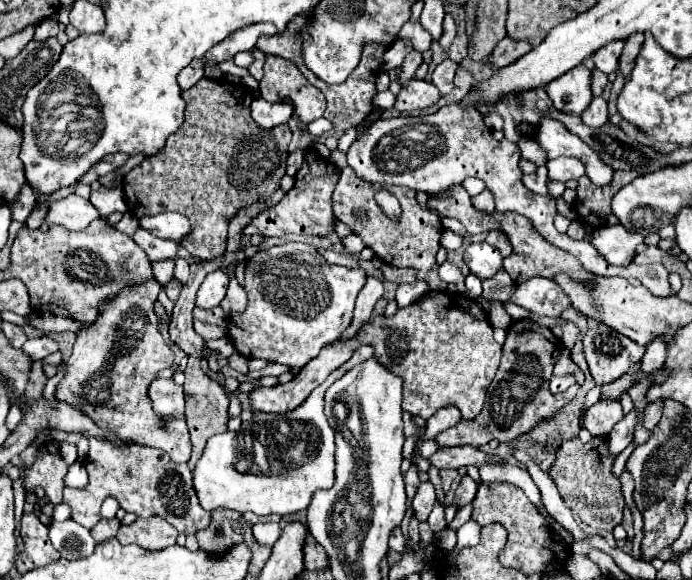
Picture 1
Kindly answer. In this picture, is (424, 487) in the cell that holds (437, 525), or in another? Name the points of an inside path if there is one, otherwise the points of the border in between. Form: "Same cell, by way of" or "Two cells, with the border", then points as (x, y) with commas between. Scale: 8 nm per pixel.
Two cells, with the border (427, 520), (430, 513), (432, 512), (434, 503), (437, 500)

